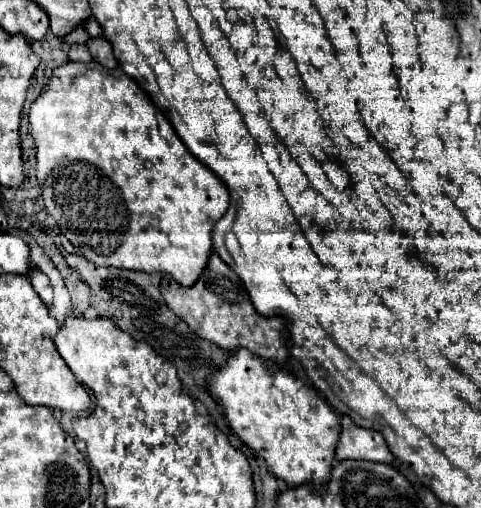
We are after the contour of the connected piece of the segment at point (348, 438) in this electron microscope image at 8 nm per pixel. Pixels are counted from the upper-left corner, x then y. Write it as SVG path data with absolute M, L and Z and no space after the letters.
M342 418L342 434L336 448L336 460L370 460L390 464L394 460L390 448L386 446L378 430L368 430L352 422L352 418Z

